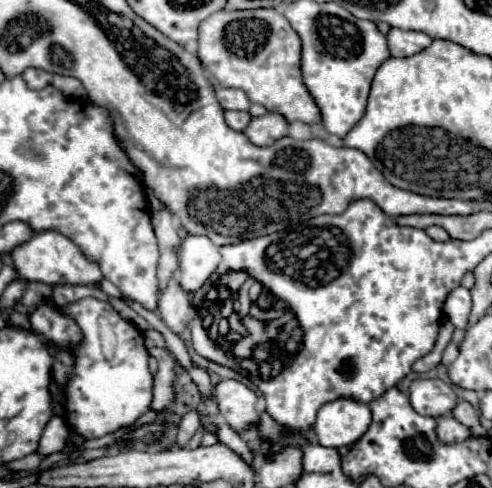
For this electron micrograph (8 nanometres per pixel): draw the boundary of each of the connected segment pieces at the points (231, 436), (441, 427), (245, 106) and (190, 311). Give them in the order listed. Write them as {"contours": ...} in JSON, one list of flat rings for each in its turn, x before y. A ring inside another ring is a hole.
{"contours":[[[221,426,221,428,217,430,217,436,219,436,219,442,221,442,221,444,225,444,227,448,231,448,231,450,233,450,245,464,249,464,251,468,255,468,253,454,249,452,247,444,241,440,241,436,239,436,233,428,229,428,229,426]],[[439,416,437,418,437,436,441,442,461,442,471,438,471,430,455,420,453,416]],[[215,86,215,94,223,110,249,110,251,102,243,90,233,90,233,88,221,88]],[[173,278,167,286,167,290,161,292,161,296,159,296,159,316,161,316,161,320,169,326,169,330,173,334,179,336,187,328,187,324,191,322,191,318,195,314,197,312,189,302,187,292]]]}

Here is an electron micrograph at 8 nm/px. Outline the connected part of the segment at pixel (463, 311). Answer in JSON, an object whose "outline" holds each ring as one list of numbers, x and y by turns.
{"outline":[[463,286,455,288,445,300,445,314,455,324,455,328,467,330,467,318,471,312,471,292]]}

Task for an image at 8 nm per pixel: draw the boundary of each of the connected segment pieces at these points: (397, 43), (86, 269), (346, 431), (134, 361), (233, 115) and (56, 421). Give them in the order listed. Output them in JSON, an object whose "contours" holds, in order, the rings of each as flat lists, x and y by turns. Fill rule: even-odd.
{"contours":[[[391,28,391,32,387,34,387,42,391,56,413,56,431,46,433,38,423,32,405,32,399,28]],[[37,232,31,236,31,240,15,246,9,252,15,270,21,274,25,280,37,280,45,284,95,284,99,282,101,270,97,264,89,262,83,252,63,234,59,232]],[[337,398,323,404,317,412,313,432,321,446,341,448,357,442,371,424,371,410,365,402]],[[81,298,73,304,57,308,59,312,71,316,83,332,83,340,69,350,75,364,71,368,69,382,65,384,67,424,83,438,101,438,133,424,149,410,153,398,153,376,147,368,149,354,143,344,143,332,123,320,109,302,97,298],[109,338,113,348,107,348]],[[225,112,225,120,233,130,245,130,251,122,249,112]],[[53,416,49,420,49,424,45,426,45,432,41,436,41,442,39,442,39,450,37,452,43,454,43,456,49,456,53,452,63,450,63,446,71,440,69,434,71,434,71,430,65,424,65,420,61,416]]]}

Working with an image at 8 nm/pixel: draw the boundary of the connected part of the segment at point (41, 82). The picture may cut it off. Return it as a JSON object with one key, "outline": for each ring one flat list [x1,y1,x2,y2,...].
{"outline":[[27,68,21,76,27,82,27,86,33,88,33,90,41,90,41,88,49,86,51,80,53,80,53,74,45,72,45,70,39,70,39,68]]}

